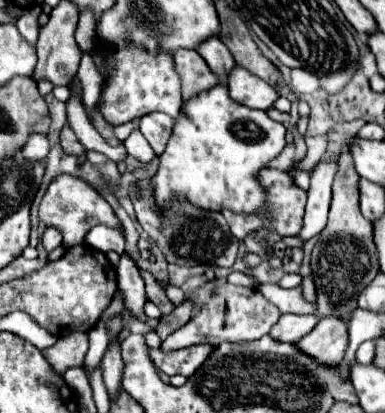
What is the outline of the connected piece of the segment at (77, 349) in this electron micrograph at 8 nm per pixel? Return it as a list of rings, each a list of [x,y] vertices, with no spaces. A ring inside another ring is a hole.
[[[71,332],[67,336],[61,336],[55,346],[43,350],[49,364],[53,364],[57,374],[63,374],[71,366],[81,366],[83,356],[89,348],[89,336],[87,332]]]

